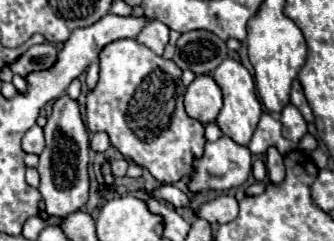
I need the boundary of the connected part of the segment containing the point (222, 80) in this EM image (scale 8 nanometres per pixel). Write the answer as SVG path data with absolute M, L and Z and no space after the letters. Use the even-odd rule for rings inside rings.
M226 58L212 72L212 78L222 88L222 94L224 94L224 106L222 106L222 110L220 110L218 118L216 118L216 124L234 142L248 144L250 138L252 138L252 132L254 132L254 128L256 128L256 124L258 124L260 116L262 116L262 104L260 104L260 100L256 96L256 86L254 86L254 80L252 80L250 72L242 66L242 62Z

